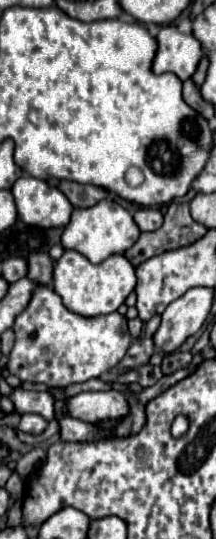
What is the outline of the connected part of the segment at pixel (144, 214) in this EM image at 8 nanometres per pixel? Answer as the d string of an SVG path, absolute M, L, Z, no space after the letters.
M144 207L134 213L134 221L140 227L140 231L154 231L162 225L162 213L158 209Z

